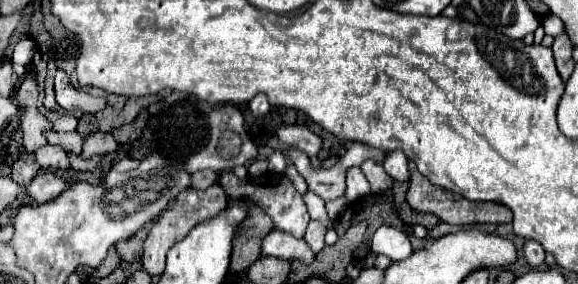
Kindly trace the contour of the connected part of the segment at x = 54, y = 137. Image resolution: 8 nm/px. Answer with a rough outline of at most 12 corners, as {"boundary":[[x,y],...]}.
{"boundary":[[46,131],[50,145],[62,145],[64,151],[80,153],[84,137],[70,133]]}

